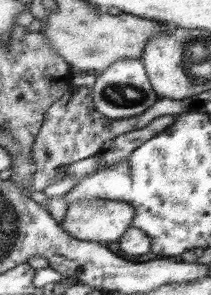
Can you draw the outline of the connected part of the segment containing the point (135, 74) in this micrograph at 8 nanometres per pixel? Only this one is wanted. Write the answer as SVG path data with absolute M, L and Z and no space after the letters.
M125 58L109 65L96 78L95 87L90 89L93 109L111 119L137 117L151 109L159 100L152 86L144 62L141 59Z

